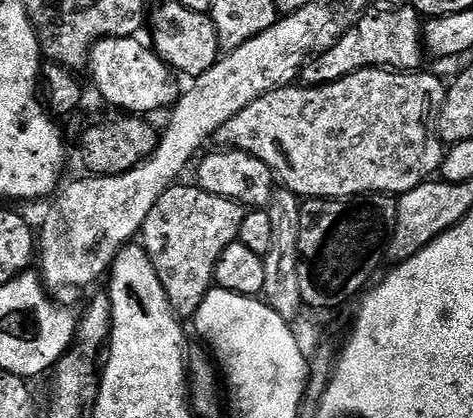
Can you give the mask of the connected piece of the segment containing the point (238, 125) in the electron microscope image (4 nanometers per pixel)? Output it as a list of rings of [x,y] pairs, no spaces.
[[[360,68],[349,76],[339,78],[330,84],[316,86],[284,86],[256,98],[249,106],[235,114],[230,121],[218,129],[215,135],[216,142],[235,152],[246,152],[265,163],[274,177],[287,191],[291,191],[298,198],[320,198],[323,200],[344,200],[370,194],[402,194],[420,186],[427,178],[440,171],[444,156],[444,145],[437,134],[437,118],[441,113],[447,86],[445,82],[426,70],[390,70],[387,68]]]

